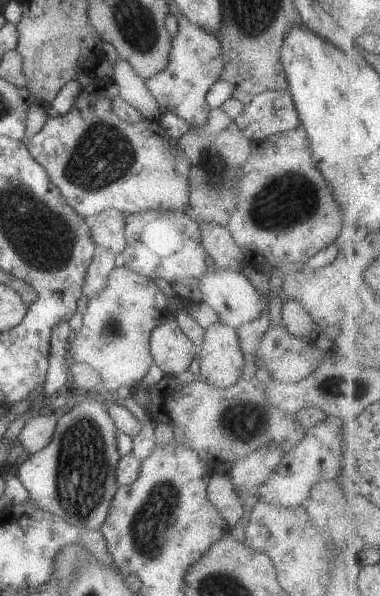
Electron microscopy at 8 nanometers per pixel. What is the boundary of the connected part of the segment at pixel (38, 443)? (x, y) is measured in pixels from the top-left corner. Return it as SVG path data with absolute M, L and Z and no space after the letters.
M50 409L27 416L16 436L23 450L31 454L47 446L55 430L55 419Z

